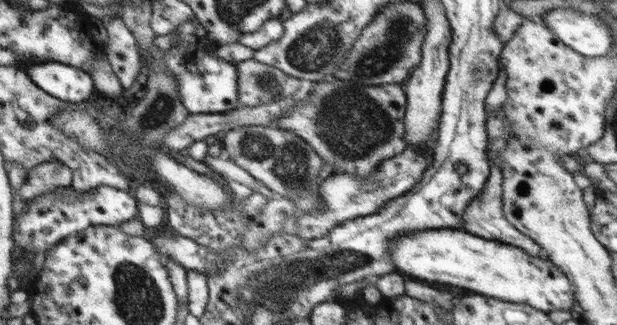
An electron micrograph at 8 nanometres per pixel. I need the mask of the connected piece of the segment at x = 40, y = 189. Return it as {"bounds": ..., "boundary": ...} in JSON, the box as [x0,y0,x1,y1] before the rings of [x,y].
{"bounds":[17,162,73,200],"boundary":[[[44,162],[28,170],[26,181],[21,185],[17,198],[34,200],[42,194],[52,192],[58,186],[68,186],[73,182],[73,172],[68,168],[54,169],[54,162]]]}

